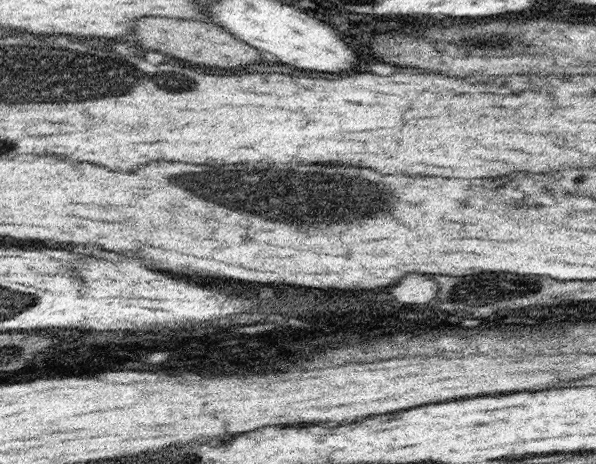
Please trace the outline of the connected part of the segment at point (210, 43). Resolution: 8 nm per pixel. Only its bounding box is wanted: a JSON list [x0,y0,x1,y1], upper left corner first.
[134,18,260,68]

